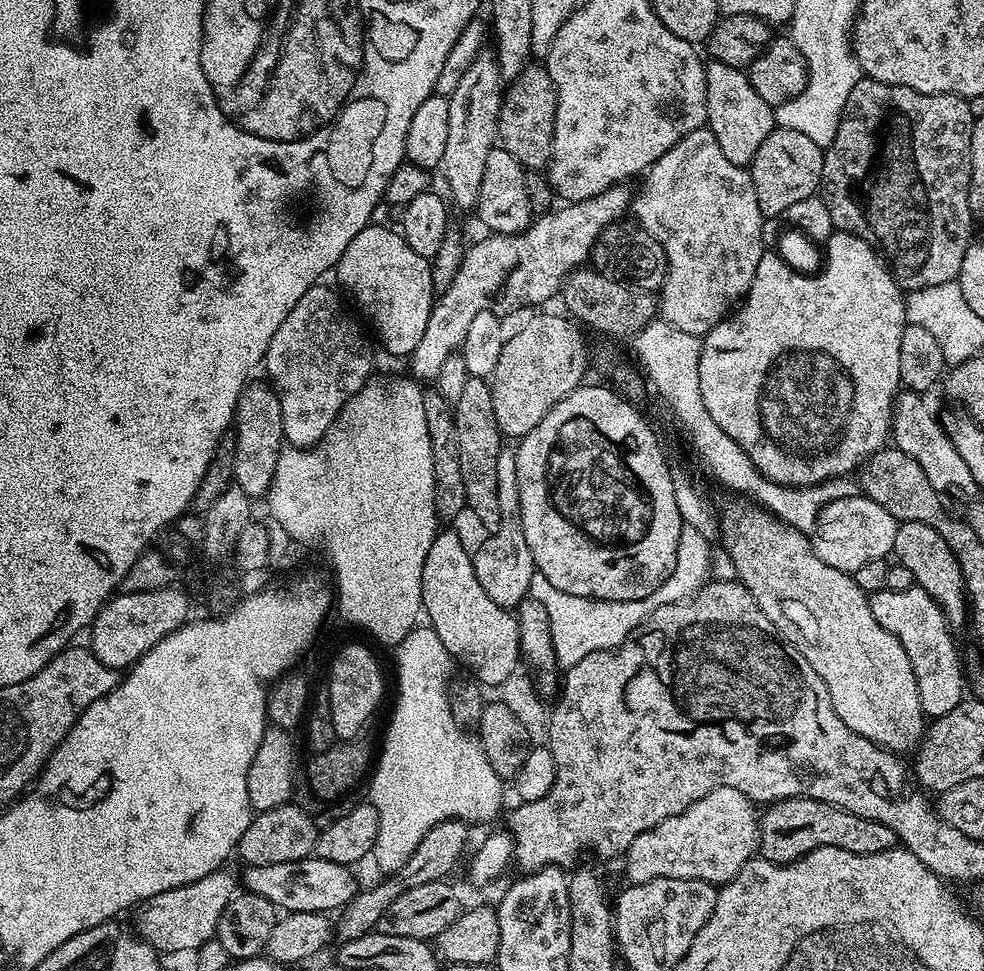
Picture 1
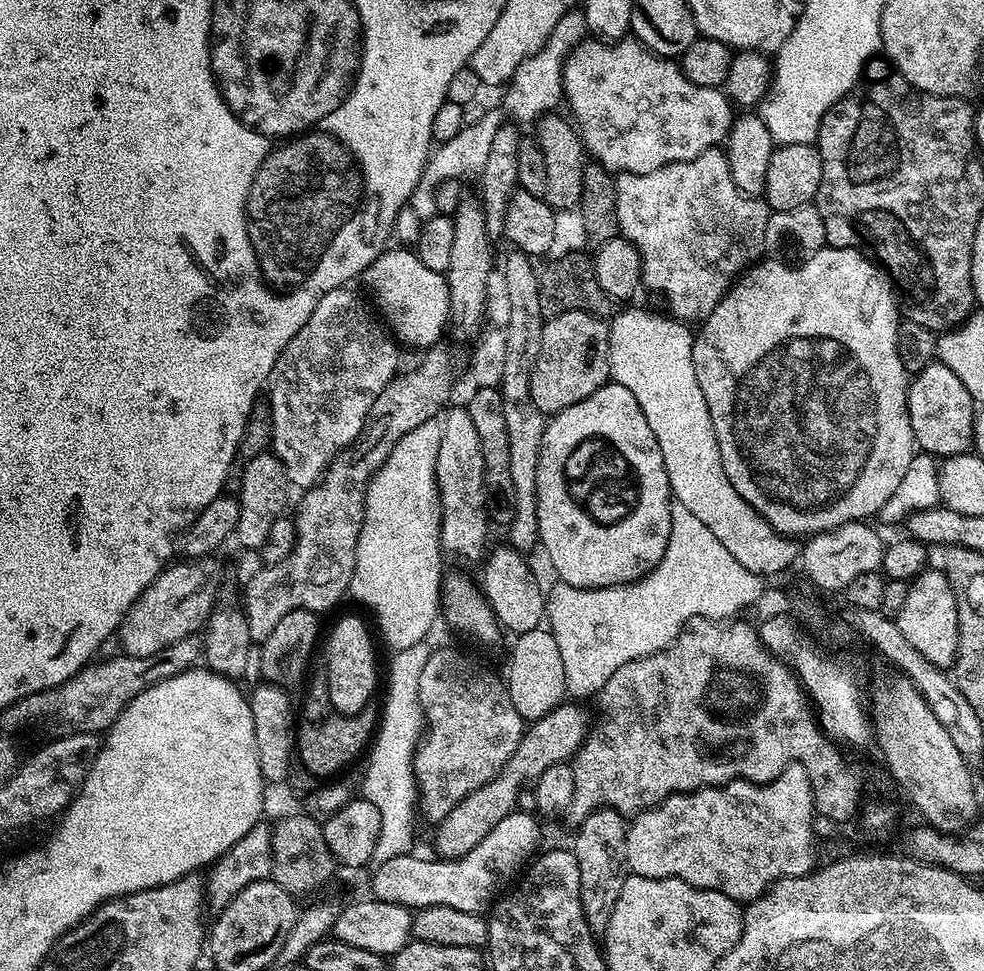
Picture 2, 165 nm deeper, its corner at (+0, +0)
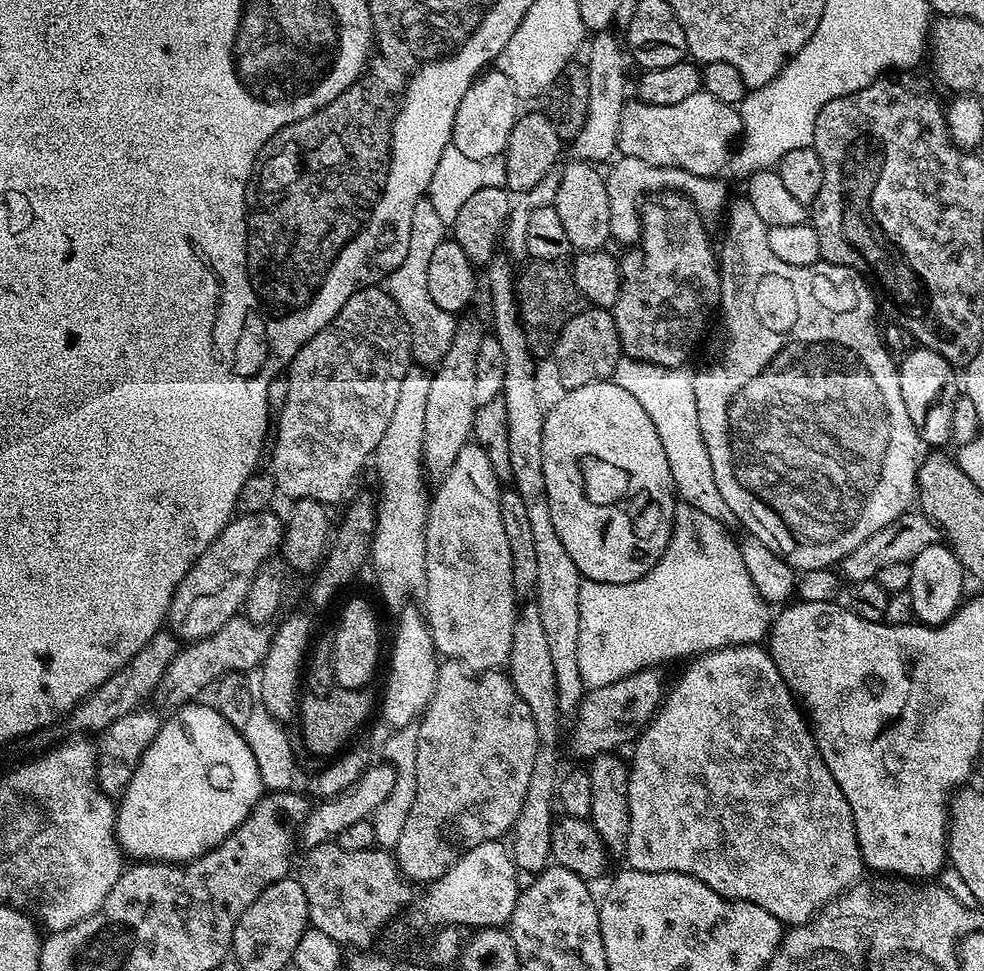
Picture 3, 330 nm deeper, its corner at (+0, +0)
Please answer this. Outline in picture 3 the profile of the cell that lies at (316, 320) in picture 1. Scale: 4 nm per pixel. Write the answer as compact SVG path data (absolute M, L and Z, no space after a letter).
M380 286L358 289L336 317L300 347L286 369L288 393L284 396L280 421L274 424L276 445L272 448L270 467L277 493L292 500L317 500L325 506L338 503L363 470L364 463L373 459L386 426L390 426L402 378L406 378L406 370L413 364L408 326L394 298Z

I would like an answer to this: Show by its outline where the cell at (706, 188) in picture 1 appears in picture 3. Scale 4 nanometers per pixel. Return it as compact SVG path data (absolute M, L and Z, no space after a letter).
M620 156L619 159L611 165L612 169L607 169L606 179L608 182L608 197L610 198L610 230L612 231L612 240L615 243L624 244L623 246L635 245L640 238L640 214L642 211L642 201L645 199L644 192L656 192L652 194L672 193L687 196L689 202L696 207L697 212L705 218L711 218L725 211L729 203L728 188L723 184L723 179L715 176L695 176L686 170L677 168L659 168L653 164L642 162L642 158L630 158L629 156Z

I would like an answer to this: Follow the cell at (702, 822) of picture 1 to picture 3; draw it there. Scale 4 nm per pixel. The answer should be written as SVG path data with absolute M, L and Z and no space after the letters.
M739 644L733 648L717 648L714 652L695 657L689 664L692 665L681 674L680 681L673 688L671 685L660 711L640 733L631 749L627 867L643 872L681 872L698 878L698 882L710 886L710 890L728 900L745 900L754 906L762 906L762 910L770 910L770 914L774 914L774 918L778 918L785 926L807 924L824 905L857 883L862 876L860 871L865 871L866 865L858 846L858 834L854 830L854 814L850 814L850 802L846 802L846 794L842 794L838 782L834 782L834 774L830 774L826 762L822 762L822 754L812 737L805 713L788 689L778 666L774 666L774 658L767 647L760 644Z

